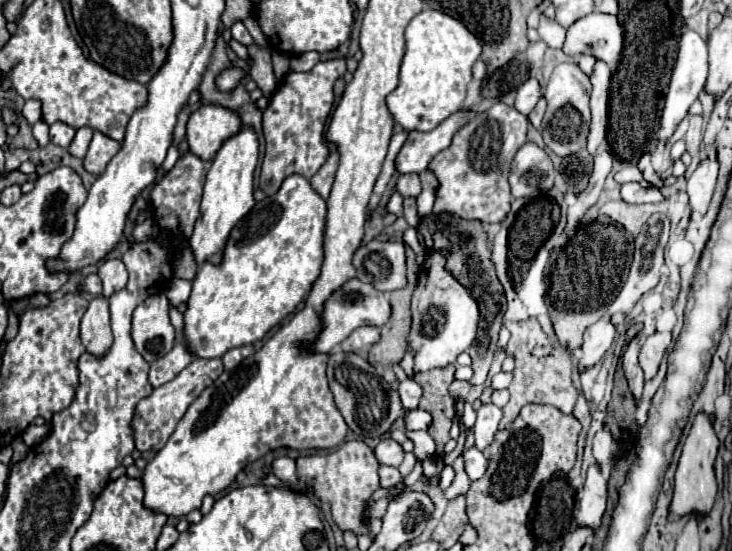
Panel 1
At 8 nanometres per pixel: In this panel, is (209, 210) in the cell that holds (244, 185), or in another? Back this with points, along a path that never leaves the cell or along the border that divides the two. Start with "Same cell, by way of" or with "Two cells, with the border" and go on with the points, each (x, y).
Same cell, by way of (242, 192)

